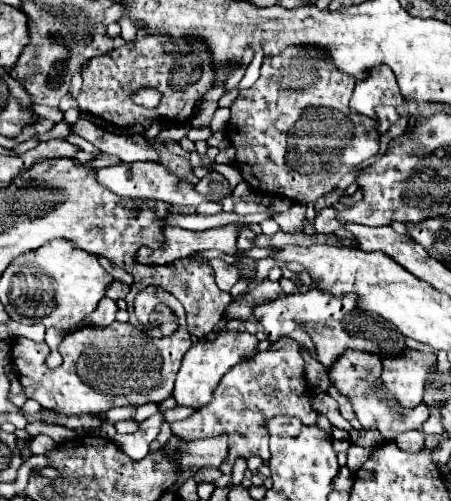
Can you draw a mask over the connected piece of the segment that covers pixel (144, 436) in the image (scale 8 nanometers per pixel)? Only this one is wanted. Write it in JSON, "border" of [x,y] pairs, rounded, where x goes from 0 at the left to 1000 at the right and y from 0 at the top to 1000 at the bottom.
{"border":[[[326,836],[308,844],[308,856],[290,868],[255,868],[251,884],[282,904],[290,916],[317,916],[330,904],[330,884],[344,876],[353,860],[353,844],[344,836]]]}

